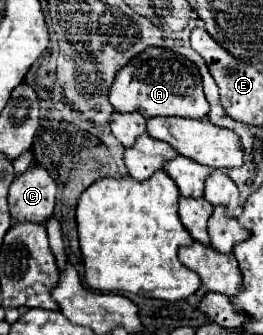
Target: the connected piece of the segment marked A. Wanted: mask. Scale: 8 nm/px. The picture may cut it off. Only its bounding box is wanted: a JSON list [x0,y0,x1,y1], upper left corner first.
[108,47,210,119]

